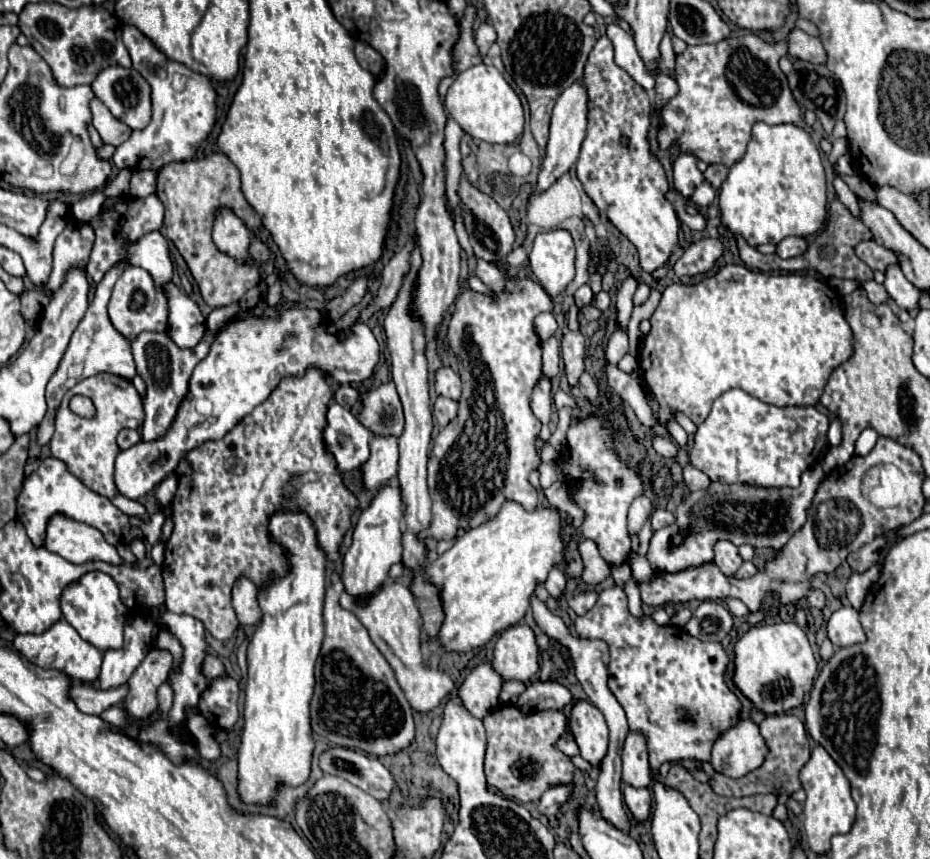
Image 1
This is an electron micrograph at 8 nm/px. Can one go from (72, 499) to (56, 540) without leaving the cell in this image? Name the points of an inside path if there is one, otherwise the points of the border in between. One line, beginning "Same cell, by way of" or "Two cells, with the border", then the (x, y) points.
Two cells, with the border (45, 547), (49, 520), (56, 515), (63, 515), (75, 522), (93, 526), (94, 529), (101, 532), (103, 538), (110, 545), (116, 547)

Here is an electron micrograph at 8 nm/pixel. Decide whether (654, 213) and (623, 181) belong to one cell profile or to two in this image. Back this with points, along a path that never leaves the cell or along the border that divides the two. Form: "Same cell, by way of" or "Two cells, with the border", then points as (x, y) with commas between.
Same cell, by way of (638, 196)

